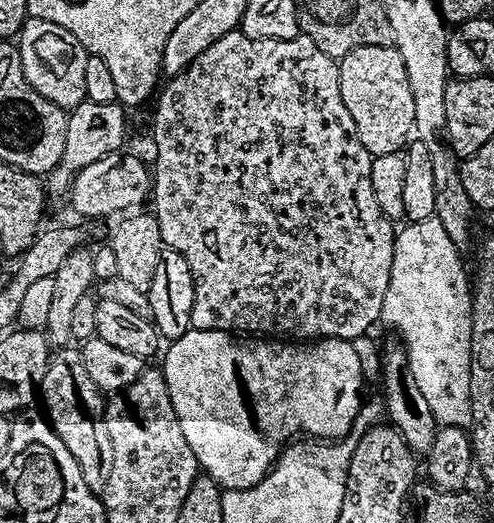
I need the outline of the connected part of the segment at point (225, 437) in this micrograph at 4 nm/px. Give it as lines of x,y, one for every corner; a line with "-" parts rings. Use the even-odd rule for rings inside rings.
189,330
179,339
170,340
167,352
164,350
163,364
161,370
169,397
173,401
173,409
179,418
181,433
185,433
185,441
189,441
189,449
197,457
200,468
210,475
220,488
229,490
241,490
246,487
255,487
257,481
261,481
267,476
267,472
275,466
281,452
298,435
312,435
315,441
339,441
351,431
351,426
356,426
359,417
359,408
364,402
363,396
363,363
359,360
359,355
355,352
356,344
350,339
317,339
314,341
276,341
271,337
243,337
229,331
197,331

